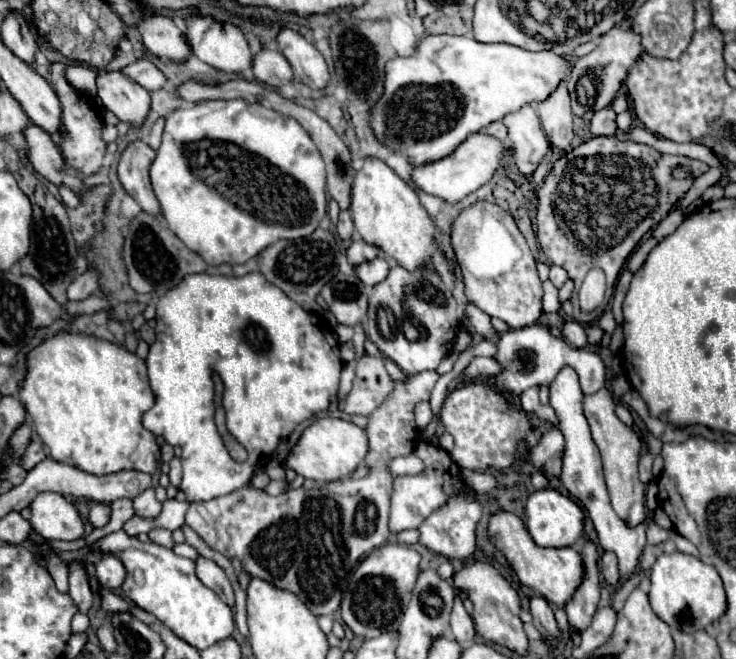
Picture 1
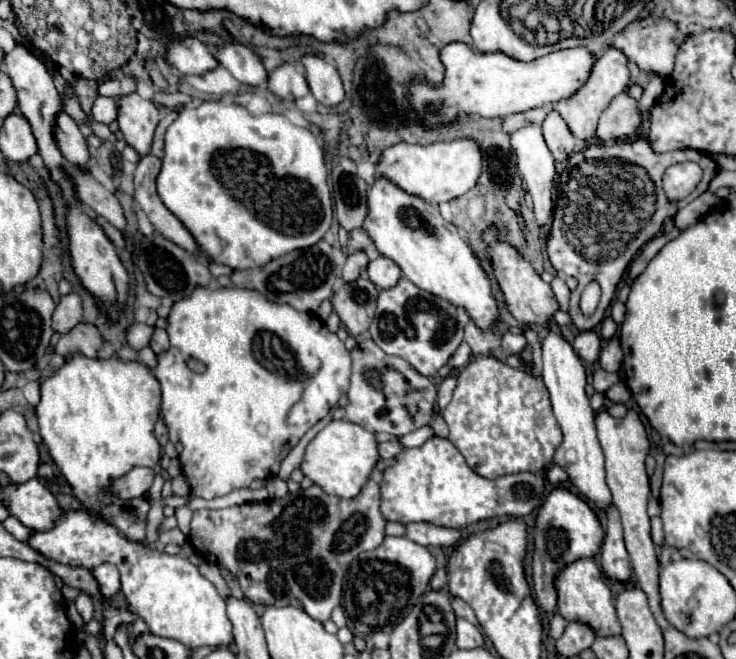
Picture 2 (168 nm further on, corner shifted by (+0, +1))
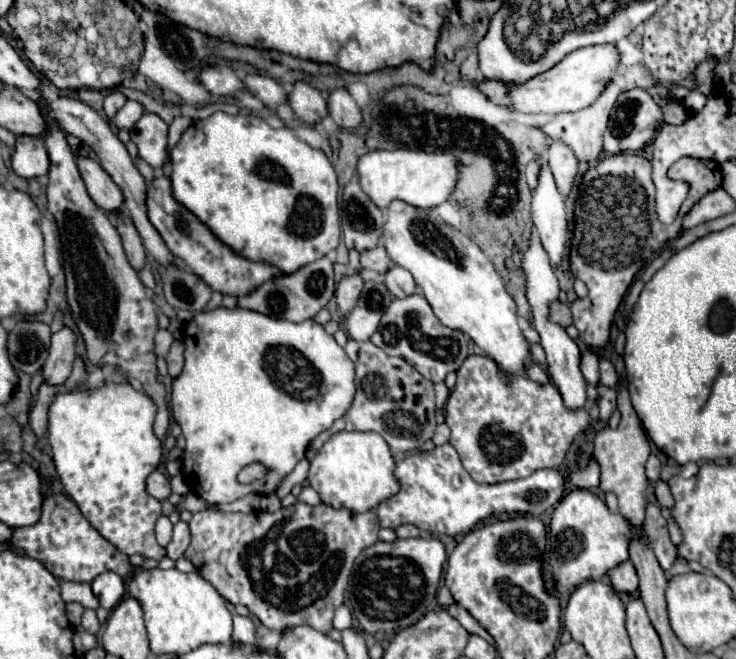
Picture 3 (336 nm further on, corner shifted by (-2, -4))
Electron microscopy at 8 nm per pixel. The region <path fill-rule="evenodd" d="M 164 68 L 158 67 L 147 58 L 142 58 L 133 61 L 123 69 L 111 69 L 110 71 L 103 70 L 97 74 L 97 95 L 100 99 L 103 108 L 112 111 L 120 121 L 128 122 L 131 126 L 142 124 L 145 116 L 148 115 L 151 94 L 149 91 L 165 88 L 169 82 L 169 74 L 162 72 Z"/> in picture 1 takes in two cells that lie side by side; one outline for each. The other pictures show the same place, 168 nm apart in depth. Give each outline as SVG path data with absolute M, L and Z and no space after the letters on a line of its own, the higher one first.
M143 57L121 69L121 72L124 72L128 78L140 84L146 90L153 91L165 88L164 82L166 80L167 83L169 82L169 74L168 72L164 74L163 70L164 68L158 67L157 64L153 64Z
M121 69L98 70L96 82L96 97L104 109L112 111L118 120L131 126L142 124L149 112L149 90L128 78Z

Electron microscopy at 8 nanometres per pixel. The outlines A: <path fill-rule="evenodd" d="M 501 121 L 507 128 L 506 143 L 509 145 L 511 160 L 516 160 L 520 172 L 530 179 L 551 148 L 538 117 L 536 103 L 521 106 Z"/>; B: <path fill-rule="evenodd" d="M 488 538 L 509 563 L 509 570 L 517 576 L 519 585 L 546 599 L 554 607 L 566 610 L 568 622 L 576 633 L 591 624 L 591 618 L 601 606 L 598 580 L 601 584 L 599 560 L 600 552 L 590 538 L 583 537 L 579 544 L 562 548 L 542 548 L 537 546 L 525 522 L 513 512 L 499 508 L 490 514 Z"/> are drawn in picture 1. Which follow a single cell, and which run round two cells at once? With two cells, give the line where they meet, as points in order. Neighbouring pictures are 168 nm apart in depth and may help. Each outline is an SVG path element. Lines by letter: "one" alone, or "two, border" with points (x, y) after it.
A: one
B: two, border (581, 541), (579, 548), (583, 565), (581, 580), (564, 605), (565, 608)

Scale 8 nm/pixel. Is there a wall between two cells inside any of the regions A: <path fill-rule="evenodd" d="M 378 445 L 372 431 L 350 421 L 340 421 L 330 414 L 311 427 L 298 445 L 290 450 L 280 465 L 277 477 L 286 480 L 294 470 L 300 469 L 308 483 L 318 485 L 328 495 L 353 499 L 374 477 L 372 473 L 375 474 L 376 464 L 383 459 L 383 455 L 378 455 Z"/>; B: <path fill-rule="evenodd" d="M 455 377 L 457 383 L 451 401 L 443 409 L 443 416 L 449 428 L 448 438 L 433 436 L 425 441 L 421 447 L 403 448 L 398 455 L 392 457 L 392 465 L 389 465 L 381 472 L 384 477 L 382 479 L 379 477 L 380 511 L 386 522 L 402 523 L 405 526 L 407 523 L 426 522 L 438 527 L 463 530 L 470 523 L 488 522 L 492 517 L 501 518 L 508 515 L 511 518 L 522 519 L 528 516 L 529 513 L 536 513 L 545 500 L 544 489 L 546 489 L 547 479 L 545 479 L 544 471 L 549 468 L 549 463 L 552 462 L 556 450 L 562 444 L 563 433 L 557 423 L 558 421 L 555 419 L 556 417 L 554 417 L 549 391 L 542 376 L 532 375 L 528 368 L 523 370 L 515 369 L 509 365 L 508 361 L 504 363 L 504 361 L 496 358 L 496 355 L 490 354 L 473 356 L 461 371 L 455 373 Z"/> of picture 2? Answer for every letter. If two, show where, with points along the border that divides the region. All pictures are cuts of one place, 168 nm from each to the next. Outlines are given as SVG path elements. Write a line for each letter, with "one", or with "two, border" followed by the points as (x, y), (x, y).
A: two, border (334, 417), (305, 447), (300, 468)
B: two, border (447, 439), (454, 445), (465, 462), (481, 476), (495, 478), (514, 472), (543, 472)

